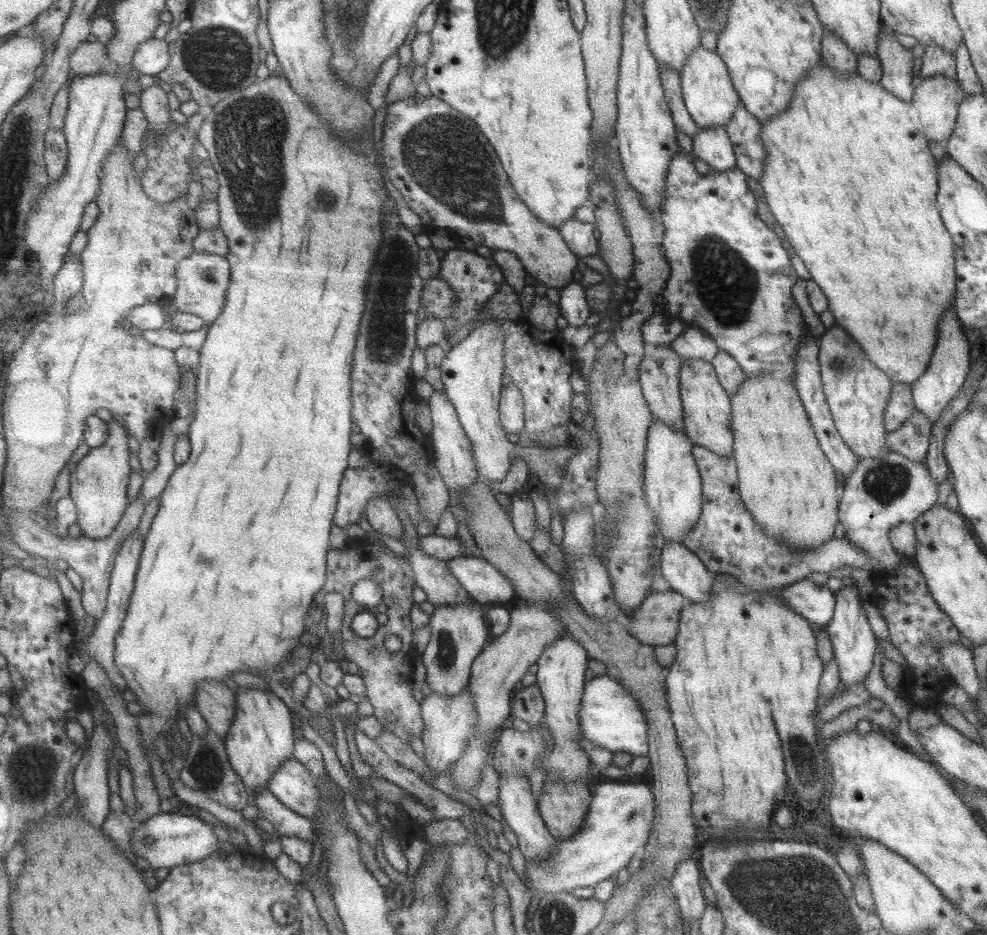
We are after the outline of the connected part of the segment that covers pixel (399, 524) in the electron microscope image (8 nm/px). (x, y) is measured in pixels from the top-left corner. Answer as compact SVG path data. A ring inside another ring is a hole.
M379 496L375 498L369 505L367 513L372 527L394 538L402 540L404 532L406 532L406 526L404 522L400 520L398 512L394 508L394 504L389 501L389 498L385 496Z

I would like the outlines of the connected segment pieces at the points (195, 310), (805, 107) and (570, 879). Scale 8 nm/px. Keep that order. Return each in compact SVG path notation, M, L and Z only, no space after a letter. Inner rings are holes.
M210 251L191 254L181 262L178 278L180 285L174 299L178 311L195 314L208 322L216 321L224 313L233 281L233 264L227 256Z
M821 61L804 80L798 82L794 91L795 95L790 101L790 106L784 112L762 124L761 137L766 147L767 159L760 182L765 190L766 202L785 232L785 238L803 260L811 278L826 295L829 310L836 318L835 326L848 332L850 337L854 338L854 341L863 348L867 358L892 382L913 384L926 373L930 365L932 354L938 343L940 319L953 306L957 290L955 244L936 208L939 189L937 160L930 151L928 139L924 136L923 130L918 130L918 124L912 122L912 118L910 118L912 104L896 98L891 92L886 92L880 84L863 79L858 71L845 76L841 72L835 72ZM874 292L878 292L878 296L882 296L882 300L886 300L886 304L890 302L892 306L872 306Z
M613 781L596 786L590 813L580 833L572 839L559 840L558 851L550 861L528 863L526 880L530 881L528 887L532 886L533 891L535 891L534 889L537 890L537 896L539 896L537 902L540 898L552 894L556 895L562 890L572 891L574 888L580 888L581 886L594 887L602 880L615 879L614 876L618 874L621 868L628 866L636 851L649 843L650 834L653 830L655 807L652 786L648 786L648 784Z

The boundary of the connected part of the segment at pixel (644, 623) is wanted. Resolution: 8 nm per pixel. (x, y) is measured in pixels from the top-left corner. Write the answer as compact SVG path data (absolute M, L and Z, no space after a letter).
M674 590L650 592L642 604L625 620L627 630L634 638L648 645L666 646L675 642L678 636L682 609L688 604L685 596Z

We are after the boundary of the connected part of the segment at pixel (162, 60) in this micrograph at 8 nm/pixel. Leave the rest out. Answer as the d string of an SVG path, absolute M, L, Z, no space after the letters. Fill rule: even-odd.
M153 38L142 42L135 52L135 66L140 74L160 76L173 61L171 42Z

